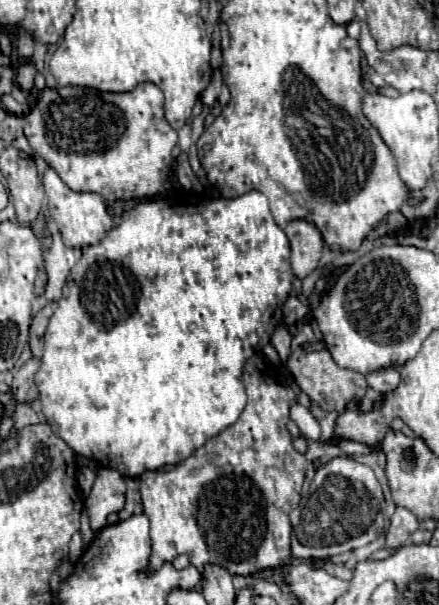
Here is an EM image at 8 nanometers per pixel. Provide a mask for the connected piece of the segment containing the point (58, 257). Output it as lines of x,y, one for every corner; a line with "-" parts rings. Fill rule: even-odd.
53,233
53,245
49,251
44,252
44,267
47,273
47,285
45,297
49,301
57,301
61,295
61,289
65,285
65,279
71,271
71,267
81,257
81,249
69,249
61,241
61,233

